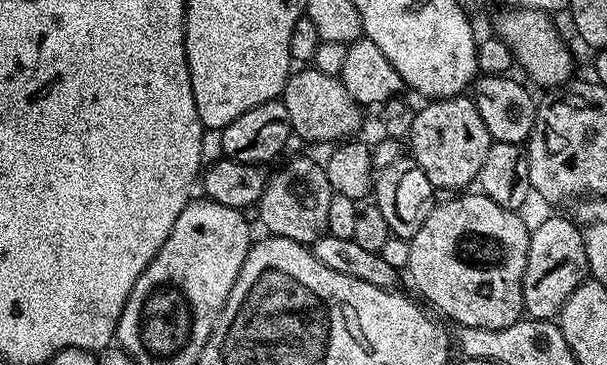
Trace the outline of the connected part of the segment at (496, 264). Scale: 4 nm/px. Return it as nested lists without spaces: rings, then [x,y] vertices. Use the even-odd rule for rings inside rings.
[[[456,194],[453,200],[437,203],[432,209],[432,213],[422,222],[422,230],[414,234],[410,241],[410,262],[406,269],[406,275],[412,279],[412,284],[441,312],[444,316],[449,316],[453,320],[453,325],[465,328],[466,326],[486,326],[486,330],[498,330],[510,326],[514,321],[521,319],[525,315],[524,299],[522,298],[522,278],[526,274],[526,254],[530,250],[530,224],[520,217],[519,211],[498,206],[489,196],[475,194],[476,196],[464,196],[468,194]]]

